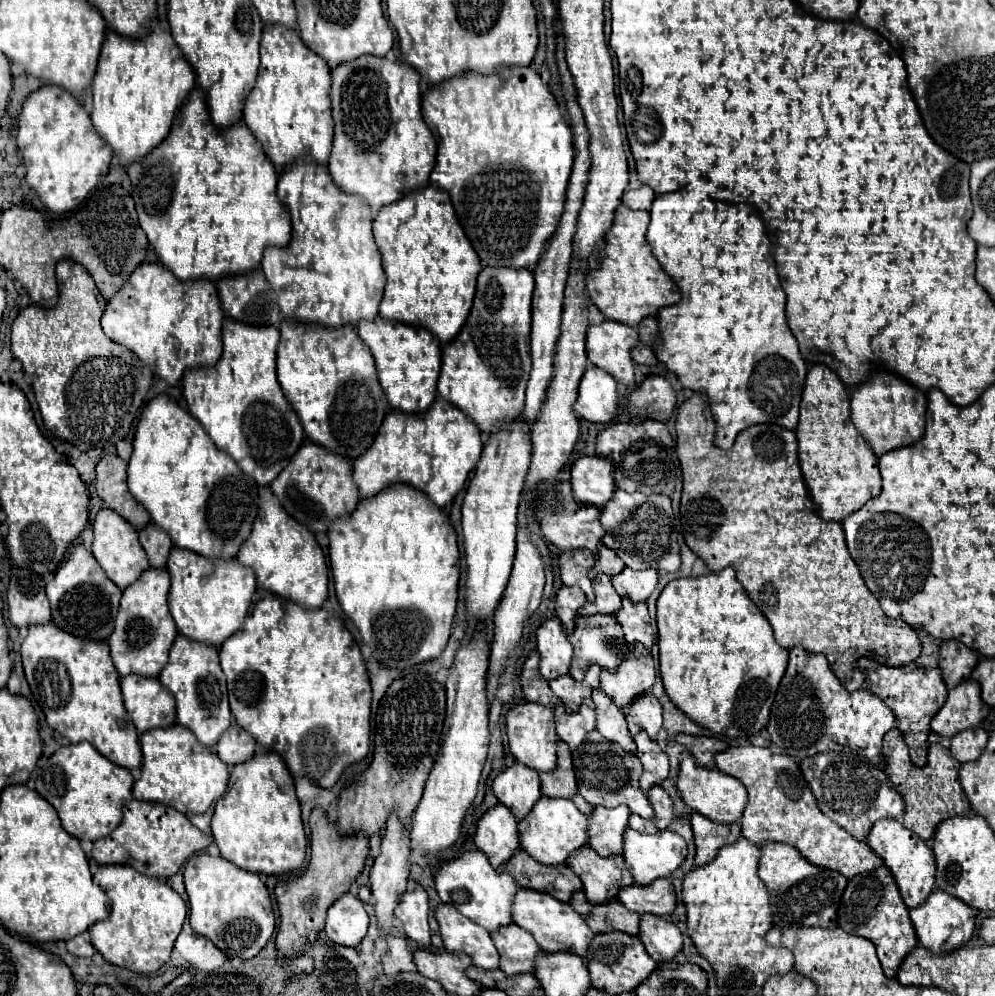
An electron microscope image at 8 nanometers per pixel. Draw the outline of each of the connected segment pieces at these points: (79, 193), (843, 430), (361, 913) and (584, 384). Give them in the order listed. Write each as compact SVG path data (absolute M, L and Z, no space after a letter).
M45 84L27 96L19 114L17 146L27 166L29 186L55 216L75 210L107 174L113 158L109 144L97 136L83 104L55 84Z
M815 364L807 374L795 434L799 442L799 466L803 480L813 500L815 512L823 520L843 522L851 512L857 512L873 496L879 496L881 476L877 468L877 456L871 452L851 422L849 390L839 380L839 376L823 364Z
M351 892L343 894L329 910L325 934L329 940L343 946L357 946L367 934L369 916L363 908L363 902Z
M587 368L581 378L573 410L589 422L609 424L617 416L617 408L619 394L615 378L601 368Z

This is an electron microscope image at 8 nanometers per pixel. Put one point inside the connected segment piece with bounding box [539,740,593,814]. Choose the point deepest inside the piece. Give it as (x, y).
(560, 783)

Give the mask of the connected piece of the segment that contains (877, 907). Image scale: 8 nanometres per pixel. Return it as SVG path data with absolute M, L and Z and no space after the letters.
M881 866L869 874L855 876L847 882L841 904L837 908L837 924L845 932L863 936L875 944L887 978L895 978L903 960L913 952L913 948L917 948L917 936L909 918L909 910L903 904L897 884L887 866Z

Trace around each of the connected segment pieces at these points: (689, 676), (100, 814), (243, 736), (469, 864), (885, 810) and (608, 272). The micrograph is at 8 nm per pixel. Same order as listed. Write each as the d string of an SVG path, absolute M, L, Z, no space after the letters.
M733 568L669 582L657 598L657 628L661 680L669 700L685 716L695 724L729 738L747 738L767 726L789 652L775 642L771 624L761 616L745 590L741 590Z
M89 742L69 744L49 756L33 774L37 792L57 810L63 828L79 840L109 836L121 820L125 802L133 798L133 776L127 768L113 764Z
M231 724L227 728L227 732L221 736L221 740L217 742L217 754L219 758L227 764L227 766L235 766L239 762L245 762L253 756L257 748L255 738L245 732L243 728L239 728L237 724Z
M471 850L441 864L435 870L435 888L443 902L455 906L463 916L471 918L489 932L511 924L511 902L515 896L515 880L505 870L495 870L481 850Z
M823 752L805 758L801 760L801 772L811 786L819 810L827 814L845 832L849 832L855 840L865 840L877 820L903 818L903 798L887 784L887 778L881 768L877 768L857 752Z
M619 206L613 218L613 226L605 236L605 246L597 250L597 258L591 258L587 272L587 292L591 302L609 318L621 324L637 326L645 316L655 316L659 308L679 302L681 292L675 282L663 272L661 264L651 252L645 238L649 226L649 212L631 210Z

